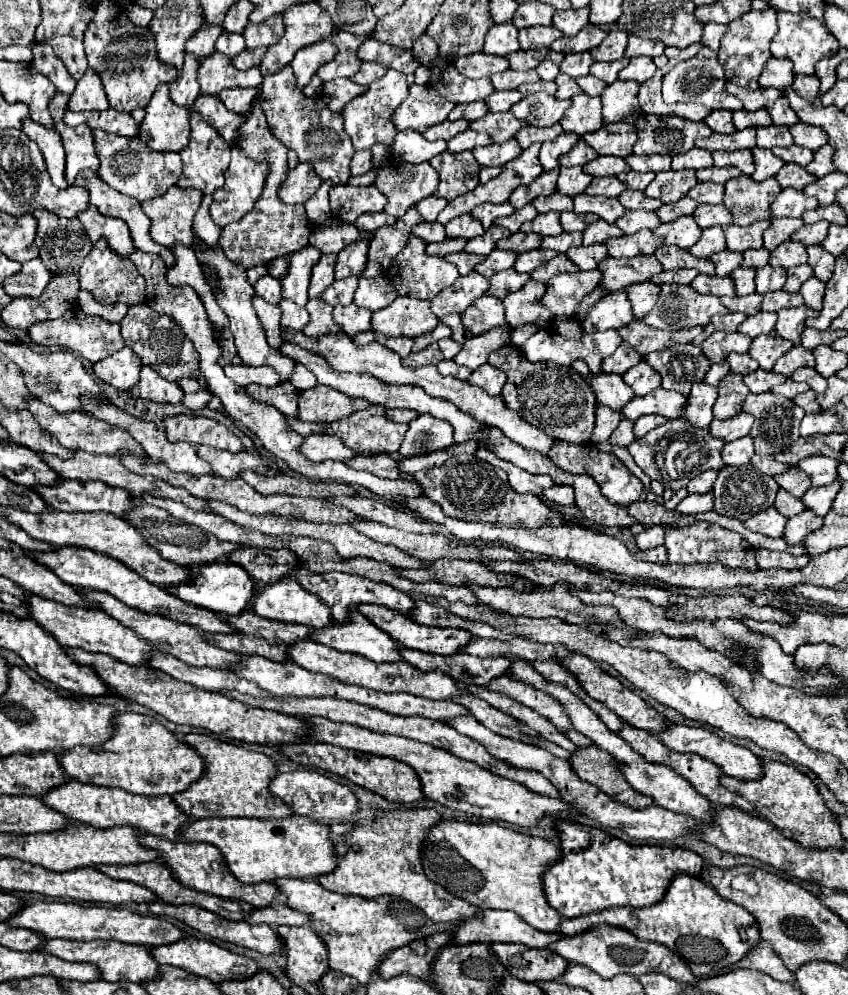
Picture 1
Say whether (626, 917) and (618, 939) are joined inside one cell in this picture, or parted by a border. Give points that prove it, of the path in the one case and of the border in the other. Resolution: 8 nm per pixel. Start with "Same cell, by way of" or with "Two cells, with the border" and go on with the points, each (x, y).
Two cells, with the border (594, 927), (598, 926), (598, 924), (611, 924), (613, 927), (625, 928), (625, 931), (632, 932), (636, 938), (647, 941)

